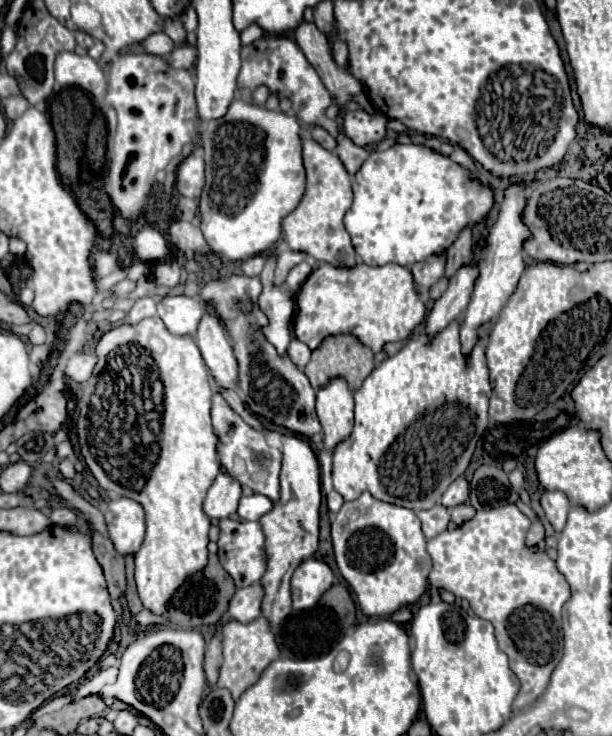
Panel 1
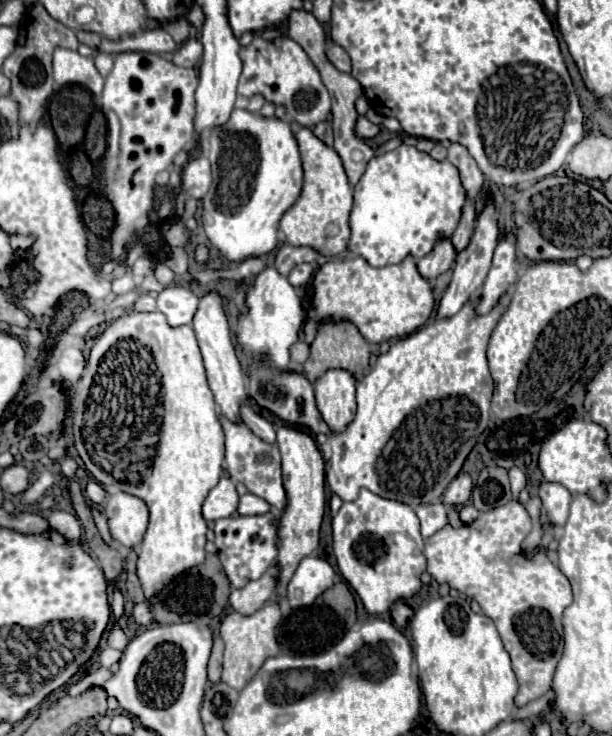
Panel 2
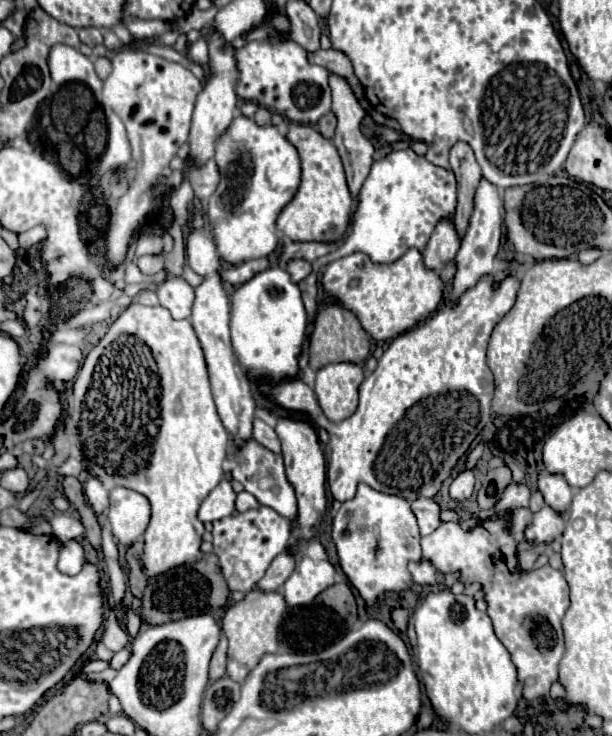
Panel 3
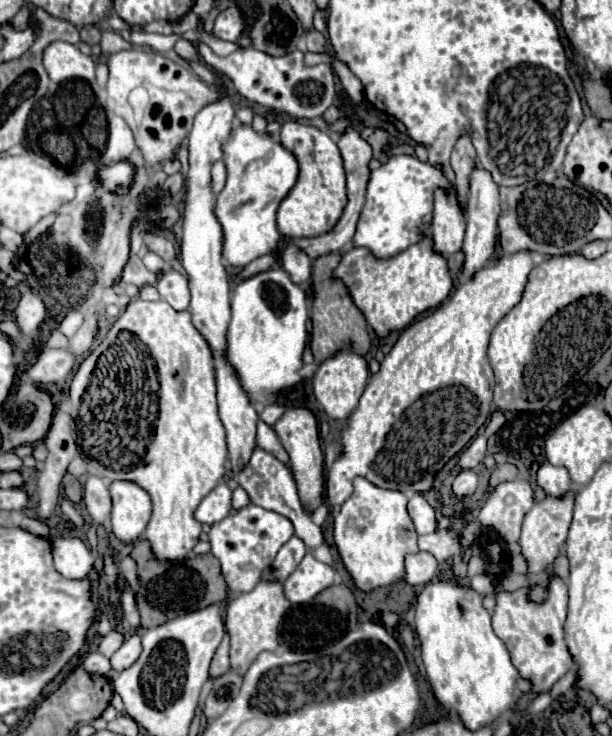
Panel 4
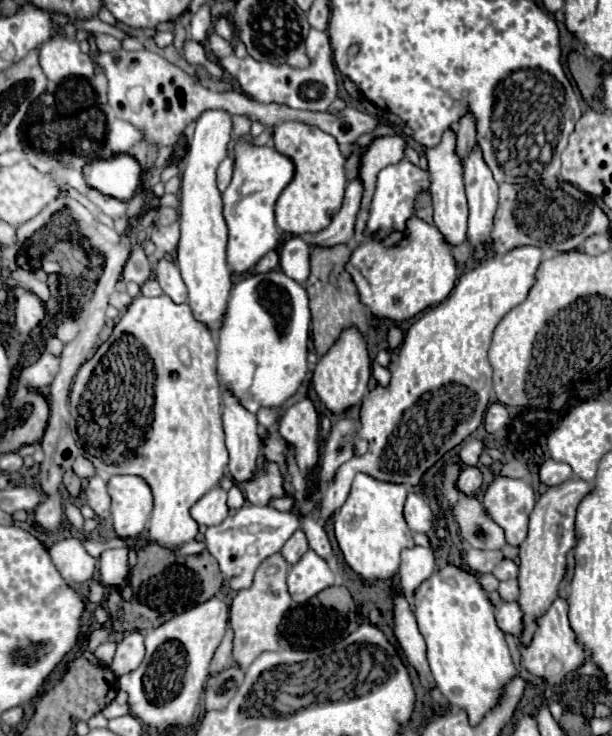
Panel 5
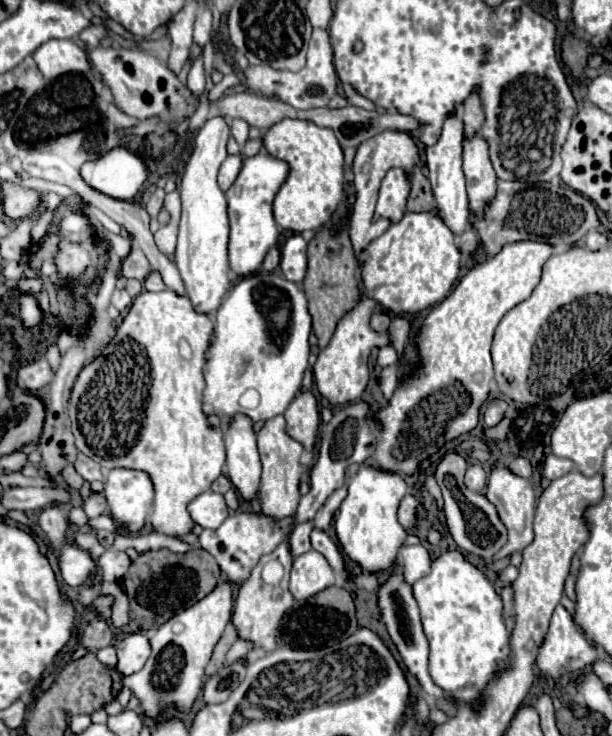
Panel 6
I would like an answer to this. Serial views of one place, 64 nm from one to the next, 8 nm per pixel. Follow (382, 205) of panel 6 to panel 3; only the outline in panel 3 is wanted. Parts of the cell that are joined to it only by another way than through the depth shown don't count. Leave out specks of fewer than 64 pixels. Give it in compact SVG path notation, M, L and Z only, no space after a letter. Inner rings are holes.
M398 150L388 154L386 158L374 160L372 170L358 194L358 208L354 212L354 224L352 224L352 234L348 236L348 240L344 242L344 246L340 246L336 252L319 258L312 265L311 274L302 281L298 286L301 290L304 307L307 312L307 322L312 324L316 315L317 300L320 292L319 279L325 266L330 261L338 260L342 256L348 256L352 252L364 252L372 258L372 262L378 264L388 264L398 260L402 254L406 254L408 248L418 248L424 250L436 222L444 216L454 216L454 208L456 208L456 180L454 174L430 164L424 156L418 156L414 150Z

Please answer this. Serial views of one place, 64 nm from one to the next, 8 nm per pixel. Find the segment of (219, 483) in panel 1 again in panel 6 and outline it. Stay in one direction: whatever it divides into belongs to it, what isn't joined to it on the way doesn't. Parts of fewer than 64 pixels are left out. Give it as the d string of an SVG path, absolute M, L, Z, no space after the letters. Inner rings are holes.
M202 492L188 504L188 512L192 516L192 522L196 522L202 528L218 528L228 518L228 506L224 502L222 494L216 492Z

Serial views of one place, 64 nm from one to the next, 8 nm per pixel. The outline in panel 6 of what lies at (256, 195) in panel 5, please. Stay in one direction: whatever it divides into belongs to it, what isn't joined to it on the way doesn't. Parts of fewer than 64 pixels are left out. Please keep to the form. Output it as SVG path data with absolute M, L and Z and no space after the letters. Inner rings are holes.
M260 152L252 158L244 158L242 170L236 182L226 192L228 196L228 218L230 218L230 242L228 242L228 260L230 270L238 276L250 276L260 266L270 246L278 242L278 226L272 216L272 200L280 190L282 182L286 180L288 164L272 158L266 152Z

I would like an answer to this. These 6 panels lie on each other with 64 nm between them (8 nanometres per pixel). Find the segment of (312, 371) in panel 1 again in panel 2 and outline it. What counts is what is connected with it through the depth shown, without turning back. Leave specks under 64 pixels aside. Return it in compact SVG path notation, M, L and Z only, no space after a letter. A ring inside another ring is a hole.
M350 320L322 322L316 340L310 344L310 358L304 362L304 372L308 374L310 382L314 382L320 374L324 374L330 368L344 368L352 372L356 380L360 380L368 370L368 356L370 356L370 344L364 340L364 336L360 336L358 328Z

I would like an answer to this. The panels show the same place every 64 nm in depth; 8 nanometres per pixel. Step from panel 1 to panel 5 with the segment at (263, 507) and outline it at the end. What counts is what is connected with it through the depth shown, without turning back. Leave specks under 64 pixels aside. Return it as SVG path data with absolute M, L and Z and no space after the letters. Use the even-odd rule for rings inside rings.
M232 486L232 488L228 490L228 506L230 506L232 510L238 510L244 502L246 502L246 498L244 498L242 488L240 488L240 486Z

